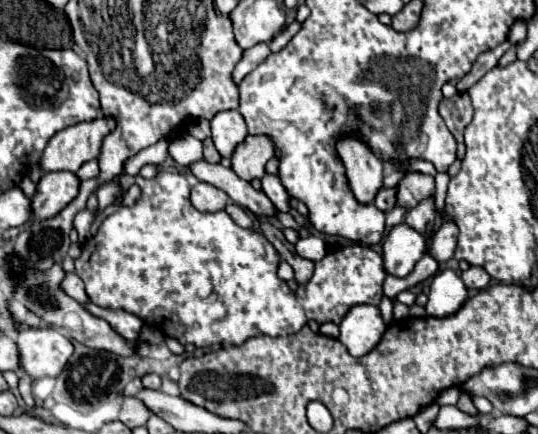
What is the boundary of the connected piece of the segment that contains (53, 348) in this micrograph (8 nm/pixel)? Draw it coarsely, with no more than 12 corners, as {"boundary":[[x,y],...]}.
{"boundary":[[27,328],[17,346],[19,392],[33,408],[31,382],[59,376],[73,344],[57,328]]}

